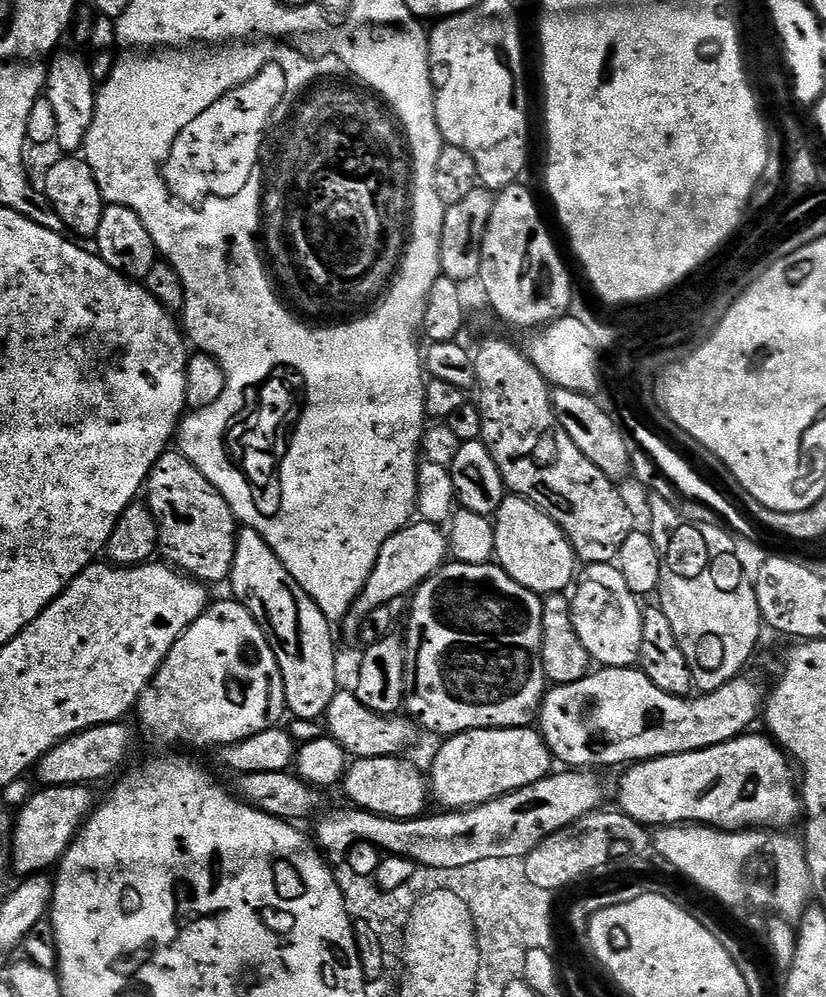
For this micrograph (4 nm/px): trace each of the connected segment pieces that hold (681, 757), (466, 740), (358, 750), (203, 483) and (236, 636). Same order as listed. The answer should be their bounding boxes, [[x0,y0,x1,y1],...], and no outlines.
[[619,734,802,830],[430,728,554,810],[327,690,418,760],[146,450,238,586],[134,598,286,748]]

